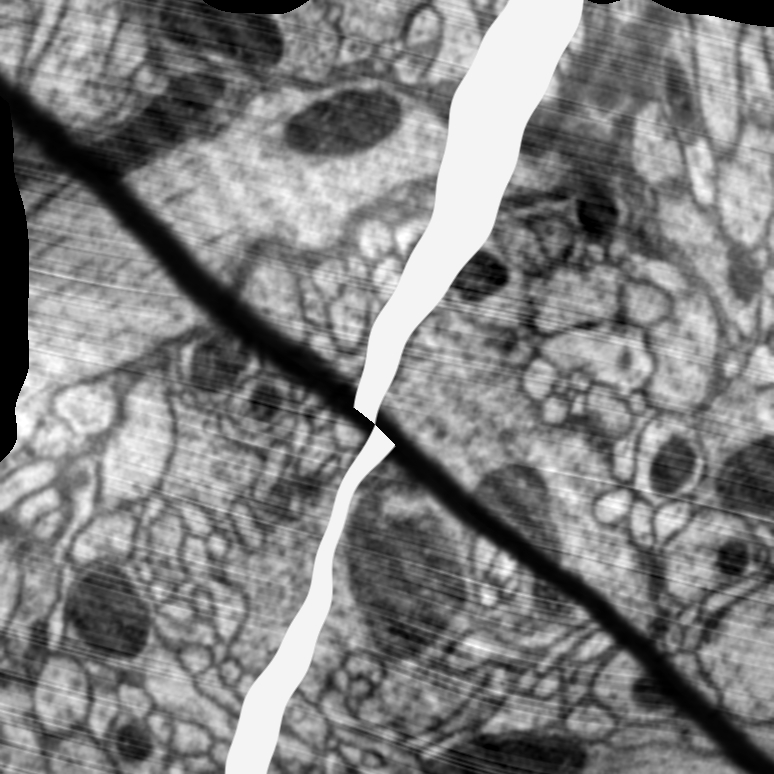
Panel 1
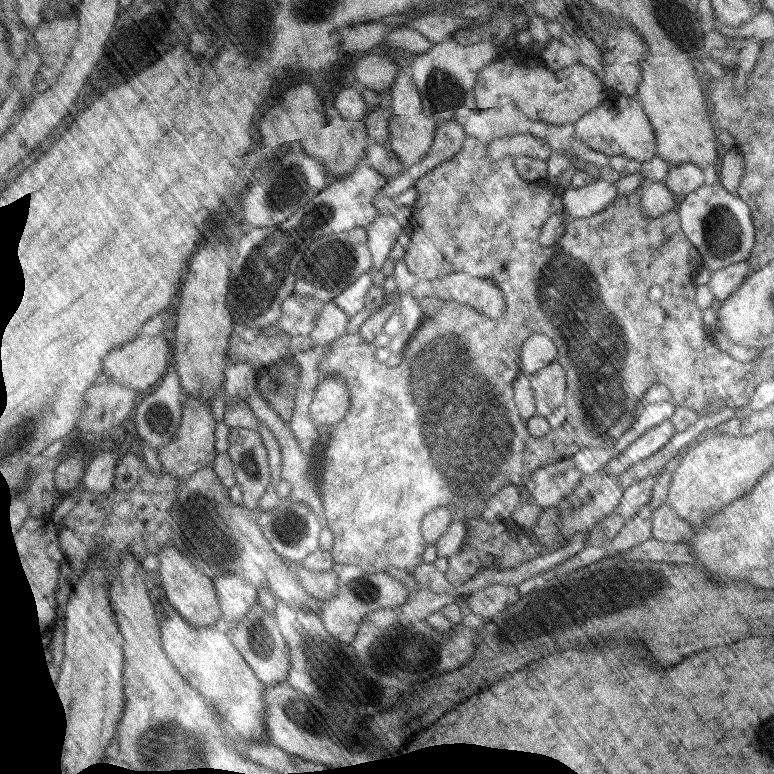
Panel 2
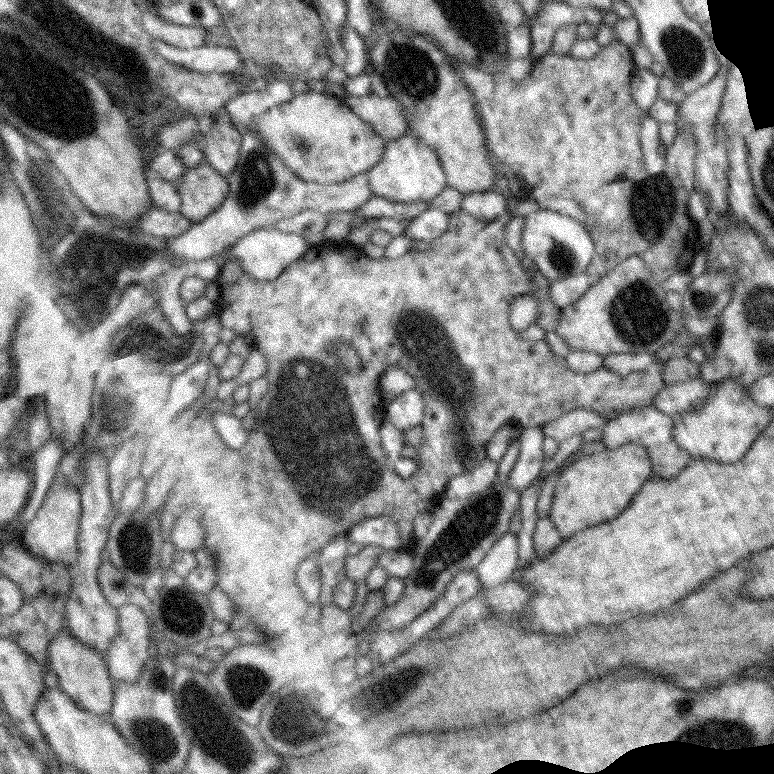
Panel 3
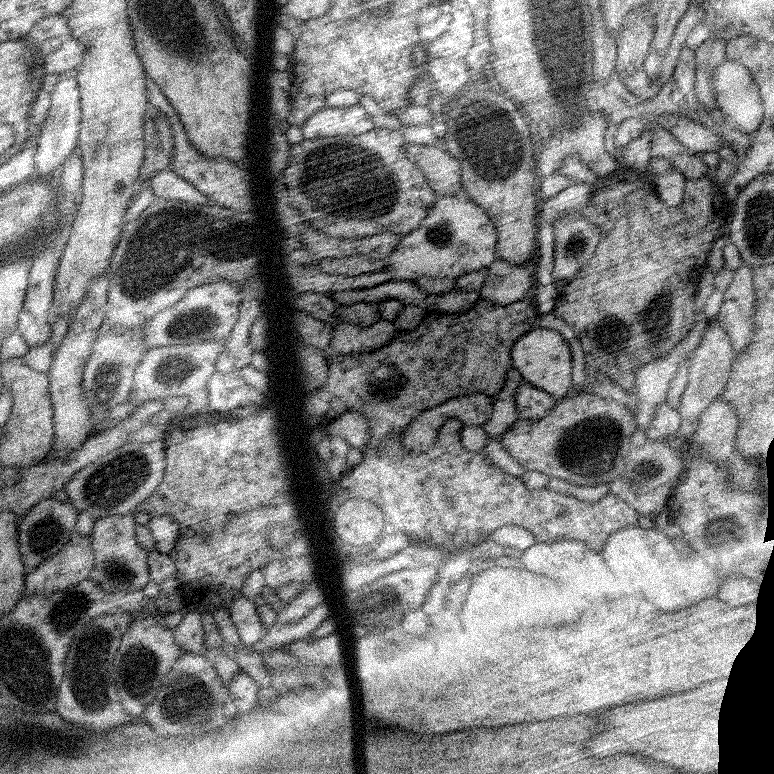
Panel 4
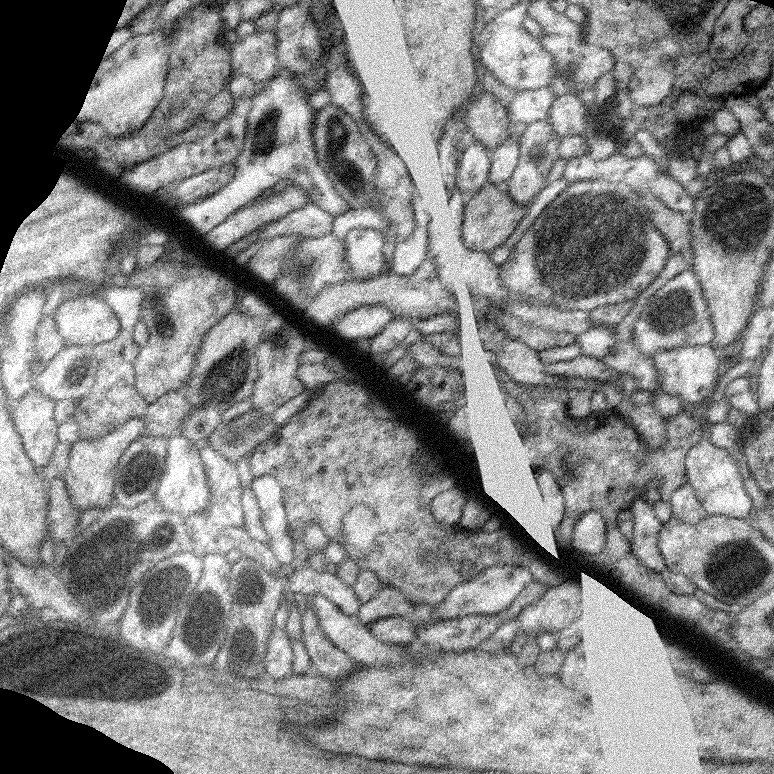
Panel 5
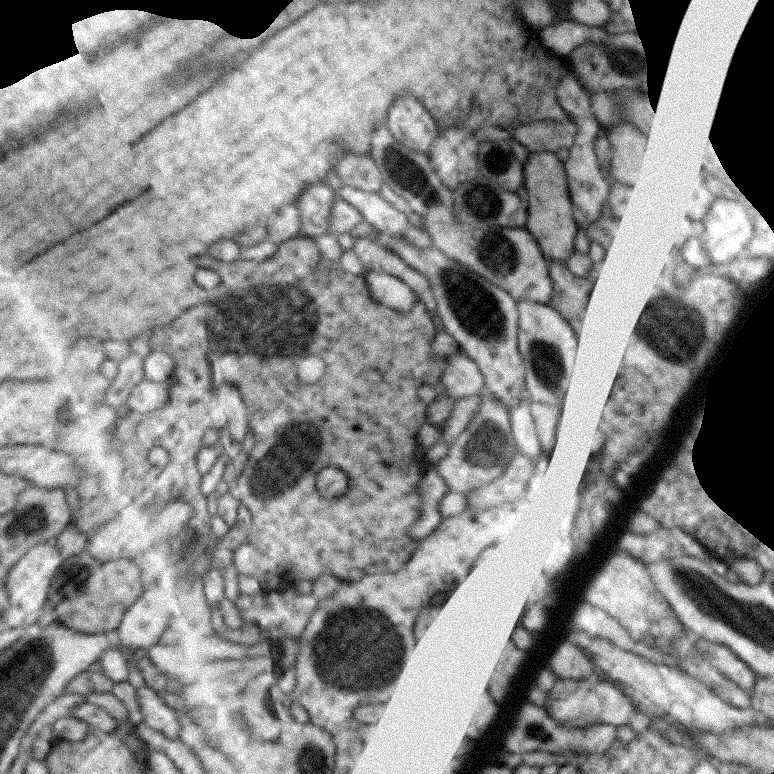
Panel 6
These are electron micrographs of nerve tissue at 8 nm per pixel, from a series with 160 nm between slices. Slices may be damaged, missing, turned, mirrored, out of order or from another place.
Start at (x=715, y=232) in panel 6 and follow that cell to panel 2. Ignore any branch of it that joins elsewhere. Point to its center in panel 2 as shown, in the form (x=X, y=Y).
(x=140, y=364)

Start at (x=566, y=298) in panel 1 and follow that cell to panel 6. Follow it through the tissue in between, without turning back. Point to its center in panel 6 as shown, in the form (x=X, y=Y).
(x=359, y=649)

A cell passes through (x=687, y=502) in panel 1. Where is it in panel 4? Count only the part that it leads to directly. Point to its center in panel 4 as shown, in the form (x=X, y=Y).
(x=533, y=404)

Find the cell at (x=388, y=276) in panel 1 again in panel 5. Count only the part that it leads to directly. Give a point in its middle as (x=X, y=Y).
(x=539, y=145)

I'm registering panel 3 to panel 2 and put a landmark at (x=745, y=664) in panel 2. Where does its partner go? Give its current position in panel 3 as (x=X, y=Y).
(x=647, y=683)

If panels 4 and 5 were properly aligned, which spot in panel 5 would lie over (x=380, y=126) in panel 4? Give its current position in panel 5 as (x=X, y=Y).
(x=647, y=195)

